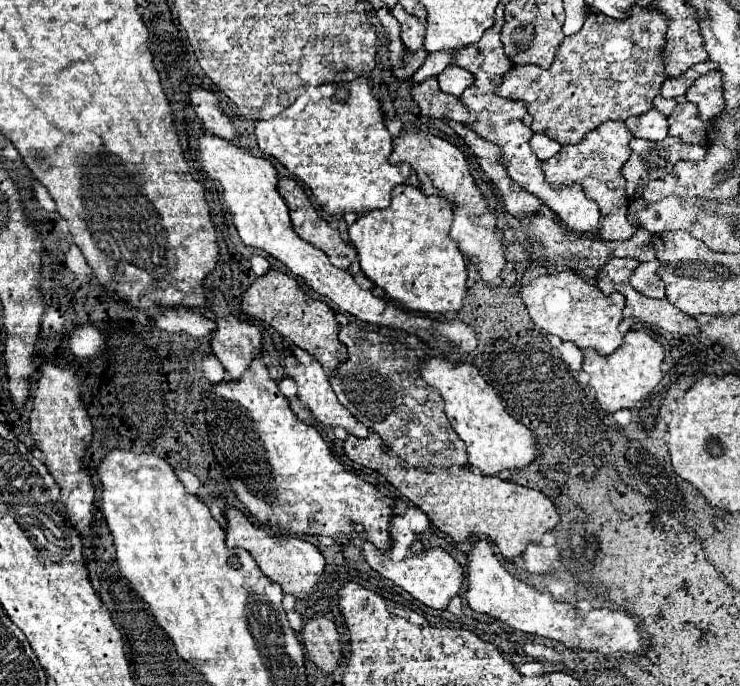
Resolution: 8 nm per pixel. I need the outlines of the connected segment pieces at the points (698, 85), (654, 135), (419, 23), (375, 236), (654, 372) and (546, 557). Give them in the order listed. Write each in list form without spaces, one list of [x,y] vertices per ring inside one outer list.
[[[708,72],[700,76],[686,92],[688,102],[698,106],[700,120],[712,120],[720,112],[724,112],[724,90],[720,72]]]
[[[656,108],[646,114],[628,118],[626,126],[632,130],[632,134],[636,138],[646,138],[646,140],[658,142],[668,136],[668,118],[664,114],[660,114]]]
[[[396,4],[392,10],[392,16],[400,22],[402,30],[402,42],[408,50],[418,50],[424,44],[424,34],[426,34],[426,20],[418,20],[410,16],[400,4]]]
[[[402,184],[402,186],[396,186],[392,190],[392,204],[386,208],[386,210],[372,210],[364,216],[360,216],[352,226],[350,226],[350,242],[358,248],[358,260],[360,260],[360,266],[362,266],[362,272],[376,284],[380,286],[392,300],[400,302],[404,308],[408,310],[416,310],[416,312],[456,312],[462,308],[462,302],[464,302],[464,296],[466,296],[466,260],[464,256],[460,254],[458,250],[458,242],[450,238],[450,226],[452,226],[452,206],[446,198],[442,196],[426,196],[422,194],[420,188],[414,188],[414,186],[408,186],[408,184]]]
[[[630,330],[626,334],[624,344],[610,356],[600,356],[594,350],[584,350],[584,372],[590,374],[590,386],[596,390],[596,400],[600,402],[602,410],[606,412],[616,412],[622,408],[634,408],[634,404],[640,400],[647,398],[649,394],[660,384],[662,380],[662,370],[660,364],[664,360],[664,346],[660,342],[656,342],[650,334],[642,332],[642,330]]]
[[[530,544],[530,548],[524,552],[520,566],[530,574],[548,574],[552,570],[552,564],[560,560],[560,550],[544,548],[540,544]]]

